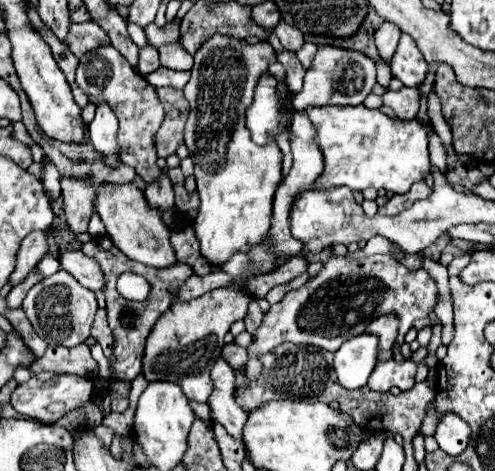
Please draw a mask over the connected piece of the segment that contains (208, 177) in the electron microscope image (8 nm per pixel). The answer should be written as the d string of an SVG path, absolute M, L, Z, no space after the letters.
M215 35L209 37L199 47L199 51L195 51L193 59L195 63L191 67L191 79L183 87L183 93L191 107L189 121L185 125L185 145L189 149L189 157L195 163L197 193L201 199L201 207L195 217L195 233L201 243L201 253L209 261L221 265L233 253L247 253L251 245L257 245L267 235L271 223L273 193L281 181L283 153L273 137L267 137L267 145L253 145L245 127L245 111L253 101L253 89L259 77L269 69L271 63L277 61L277 55L267 41L247 43L245 39Z

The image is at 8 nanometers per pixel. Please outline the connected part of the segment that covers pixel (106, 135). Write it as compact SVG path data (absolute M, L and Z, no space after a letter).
M95 105L95 117L89 123L89 141L93 147L103 155L107 165L115 165L119 161L119 147L117 147L117 117L111 113L109 105Z

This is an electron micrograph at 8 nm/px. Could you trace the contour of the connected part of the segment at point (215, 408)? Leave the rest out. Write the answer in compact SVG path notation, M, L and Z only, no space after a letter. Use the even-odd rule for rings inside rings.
M219 359L213 369L211 369L211 379L213 379L213 393L209 397L209 407L211 407L211 419L221 423L227 433L231 433L241 445L243 445L243 425L247 423L249 413L243 411L235 399L233 399L233 385L235 385L235 375L231 367Z

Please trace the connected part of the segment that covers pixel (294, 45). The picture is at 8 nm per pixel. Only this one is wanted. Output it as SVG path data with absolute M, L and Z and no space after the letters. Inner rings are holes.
M281 21L275 27L275 35L279 37L281 45L289 51L297 51L303 45L303 33L299 29L295 29L293 25L289 25L287 21Z

